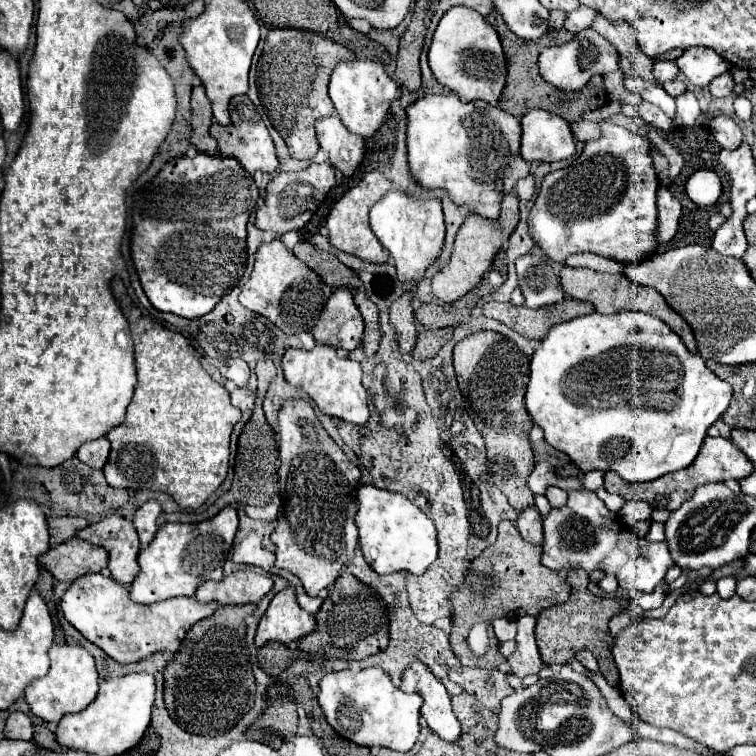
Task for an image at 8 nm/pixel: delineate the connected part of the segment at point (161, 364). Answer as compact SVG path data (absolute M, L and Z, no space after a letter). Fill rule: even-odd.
M120 278L112 280L112 292L130 324L138 386L126 420L106 434L112 444L104 466L106 482L112 488L162 490L182 508L200 508L226 478L230 434L240 420L240 410L230 404L228 390L202 368L200 354L188 338L152 322L138 308L130 308ZM128 446L144 446L140 450L152 450L152 454L124 452Z

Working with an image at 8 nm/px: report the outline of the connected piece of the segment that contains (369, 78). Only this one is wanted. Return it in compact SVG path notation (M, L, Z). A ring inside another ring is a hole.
M372 60L338 62L330 76L330 98L344 126L348 126L350 132L368 138L382 126L392 100L398 98L398 84L384 72L384 66L380 62Z

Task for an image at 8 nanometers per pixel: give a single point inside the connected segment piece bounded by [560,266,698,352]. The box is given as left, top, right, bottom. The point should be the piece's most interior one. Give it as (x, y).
(610, 293)

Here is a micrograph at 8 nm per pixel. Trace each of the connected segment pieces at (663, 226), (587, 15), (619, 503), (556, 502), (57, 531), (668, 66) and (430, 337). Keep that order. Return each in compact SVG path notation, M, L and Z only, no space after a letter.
M660 186L658 190L658 244L668 242L678 228L680 220L680 204L670 194L666 186Z
M582 4L582 6L578 6L576 10L568 12L566 22L564 22L564 28L570 30L572 34L578 34L580 30L590 28L592 22L594 22L594 18L596 18L596 10L592 10L592 8L588 8L588 6Z
M598 488L596 494L598 494L598 498L608 506L608 510L618 512L618 510L624 508L624 502L626 502L624 498L620 498L620 496L616 496L616 494L610 494L610 492L606 492L604 488Z
M548 488L546 490L546 498L552 504L552 508L560 508L566 502L566 492L560 490L560 488Z
M60 516L60 518L48 518L48 530L50 530L50 546L58 546L64 540L76 536L78 530L86 528L88 522L84 518L70 518L70 516Z
M656 60L654 62L654 76L658 78L658 82L668 82L674 80L678 76L678 66L674 60Z
M442 328L442 330L426 330L420 334L414 350L412 350L412 356L416 360L428 360L428 358L434 358L438 354L438 350L444 346L446 340L450 340L452 336L452 328Z

